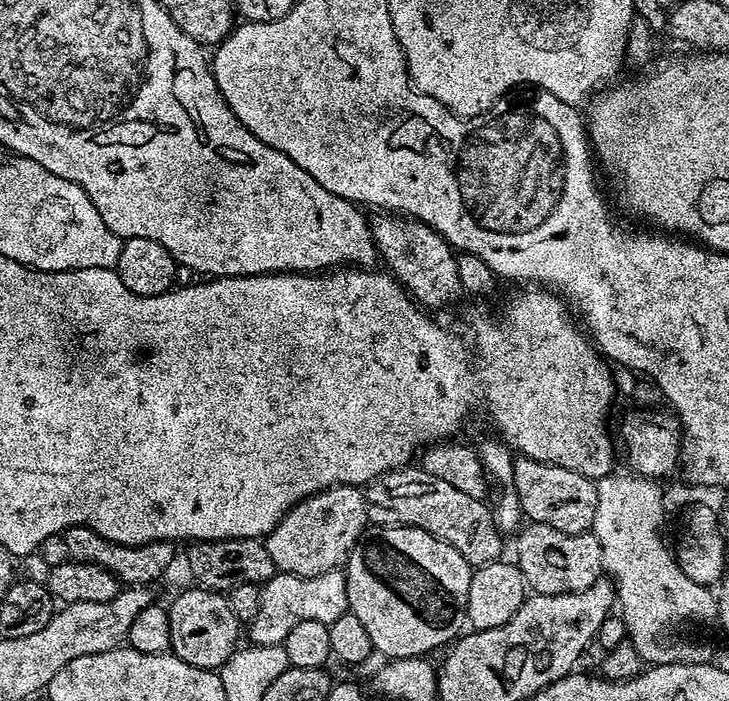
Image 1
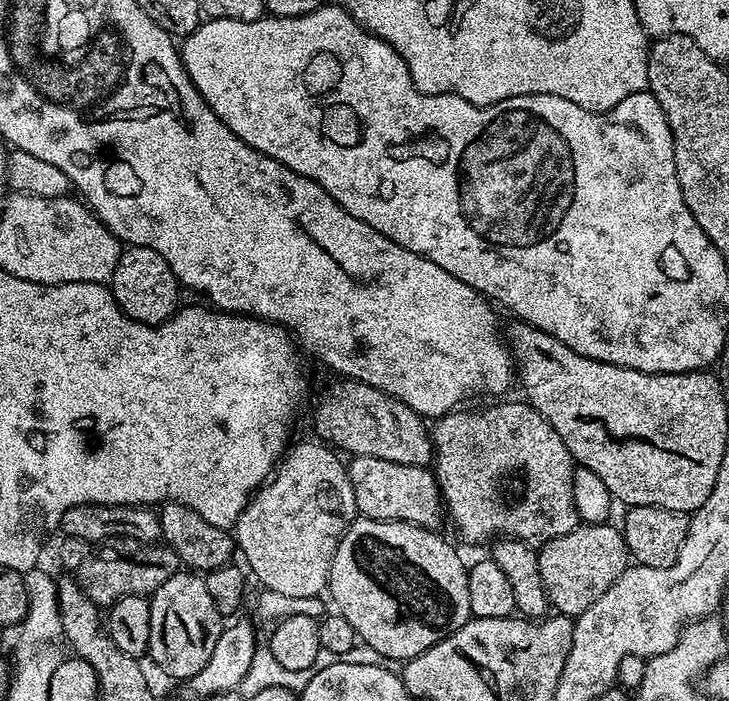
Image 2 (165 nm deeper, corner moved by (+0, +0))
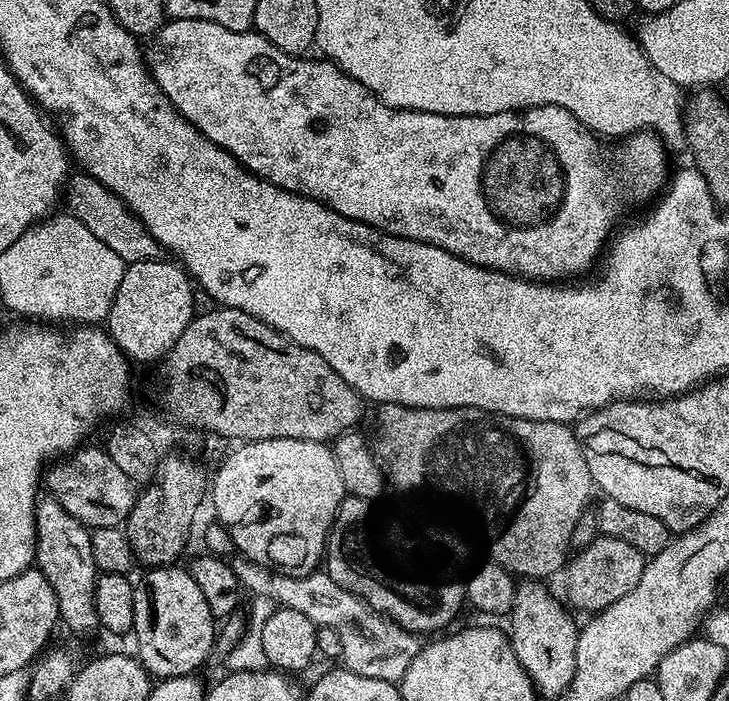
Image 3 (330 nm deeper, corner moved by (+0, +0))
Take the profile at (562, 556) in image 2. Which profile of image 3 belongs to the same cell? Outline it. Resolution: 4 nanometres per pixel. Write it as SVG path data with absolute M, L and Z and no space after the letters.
M603 534L597 535L575 556L567 563L564 572L571 602L569 605L580 610L588 610L590 614L605 609L632 592L642 578L647 564L646 557L636 547L622 539Z

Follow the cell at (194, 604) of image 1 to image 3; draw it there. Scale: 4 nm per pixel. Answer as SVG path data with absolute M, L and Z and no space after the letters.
M180 567L145 571L145 576L134 584L134 652L152 678L193 675L211 654L212 643L216 640L217 621L210 606L206 606L206 598L191 571Z

